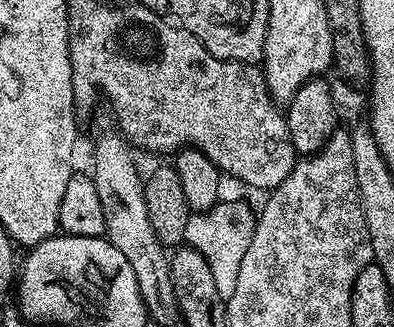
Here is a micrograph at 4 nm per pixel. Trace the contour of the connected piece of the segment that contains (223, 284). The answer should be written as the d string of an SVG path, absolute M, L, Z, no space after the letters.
M219 201L217 206L205 212L191 213L186 229L185 245L194 247L208 260L212 268L212 277L216 280L216 289L220 296L228 299L236 292L236 276L240 276L240 260L248 252L248 244L254 235L255 211L250 211L246 202Z

